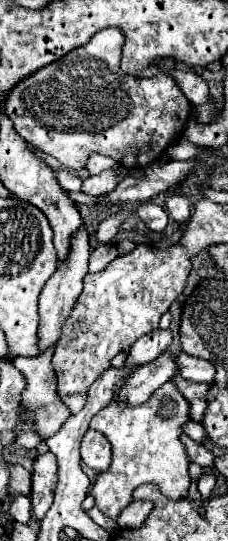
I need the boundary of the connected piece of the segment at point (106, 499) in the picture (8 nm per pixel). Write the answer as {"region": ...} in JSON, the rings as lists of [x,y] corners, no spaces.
{"region":[[[166,382],[162,384],[144,404],[140,406],[128,406],[128,404],[110,404],[106,408],[102,408],[90,422],[88,428],[102,432],[108,442],[112,444],[112,466],[108,472],[102,472],[96,480],[96,484],[90,490],[90,496],[94,498],[96,508],[106,514],[108,518],[116,520],[120,516],[120,512],[132,504],[132,492],[142,486],[142,484],[156,484],[160,488],[160,492],[172,500],[180,500],[186,498],[188,494],[188,486],[190,486],[190,474],[188,474],[188,466],[190,466],[190,458],[186,454],[186,446],[182,444],[180,436],[184,432],[184,424],[190,422],[190,402],[182,396],[182,392],[178,390],[178,386],[174,382]]]}

